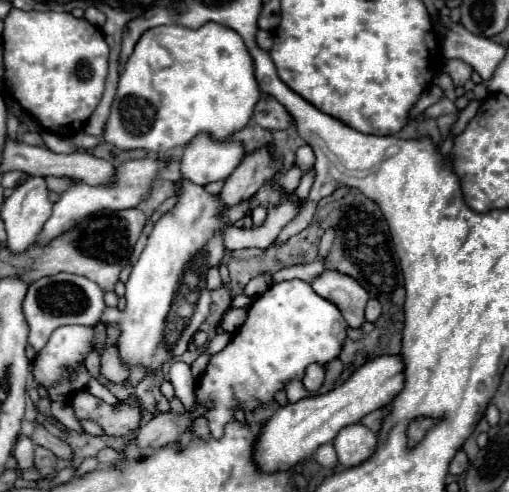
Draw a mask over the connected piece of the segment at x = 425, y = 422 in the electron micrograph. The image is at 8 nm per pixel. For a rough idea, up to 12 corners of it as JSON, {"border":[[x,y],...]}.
{"border":[[429,416],[415,418],[407,426],[407,446],[421,442],[425,432],[437,424]]}

